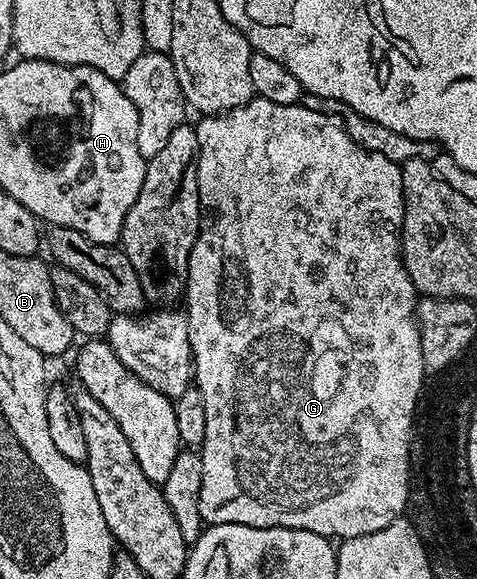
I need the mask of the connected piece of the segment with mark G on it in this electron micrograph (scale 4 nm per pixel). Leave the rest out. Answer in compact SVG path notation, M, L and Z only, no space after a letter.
M257 97L249 99L244 105L227 111L221 115L199 118L194 132L198 142L198 199L202 202L202 210L208 216L204 226L198 232L198 240L188 261L188 277L184 296L184 314L188 321L188 337L190 352L194 355L192 372L193 386L197 387L204 401L204 441L200 448L204 465L204 481L200 485L200 517L203 524L235 523L249 527L291 527L296 530L310 530L312 533L333 537L335 540L361 537L368 533L376 533L394 519L399 518L407 510L410 497L411 461L410 441L415 434L416 412L419 410L418 394L422 391L422 375L427 374L422 356L422 342L418 332L418 320L415 318L418 300L412 281L402 264L402 222L404 221L404 189L402 188L402 168L397 163L388 161L380 153L372 153L364 149L343 129L341 122L314 107L306 107L302 103L292 105L276 105L276 101L264 101Z

